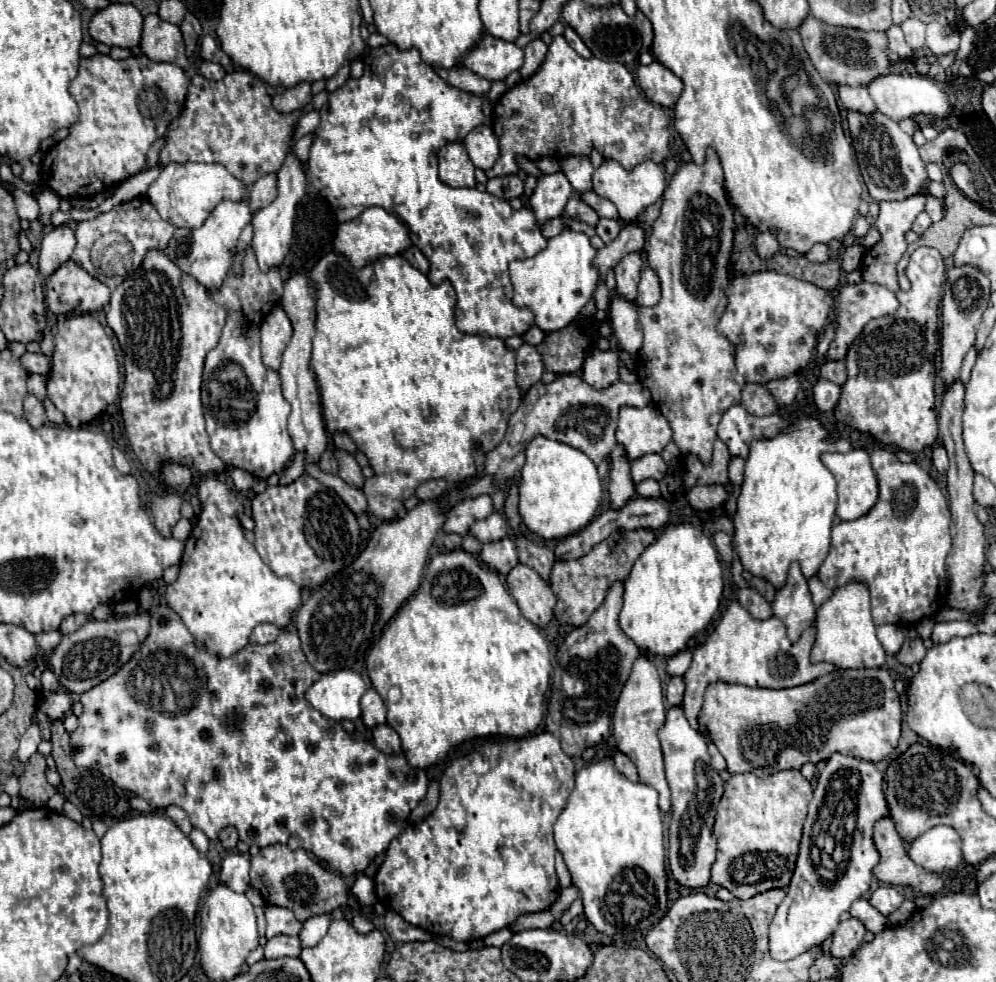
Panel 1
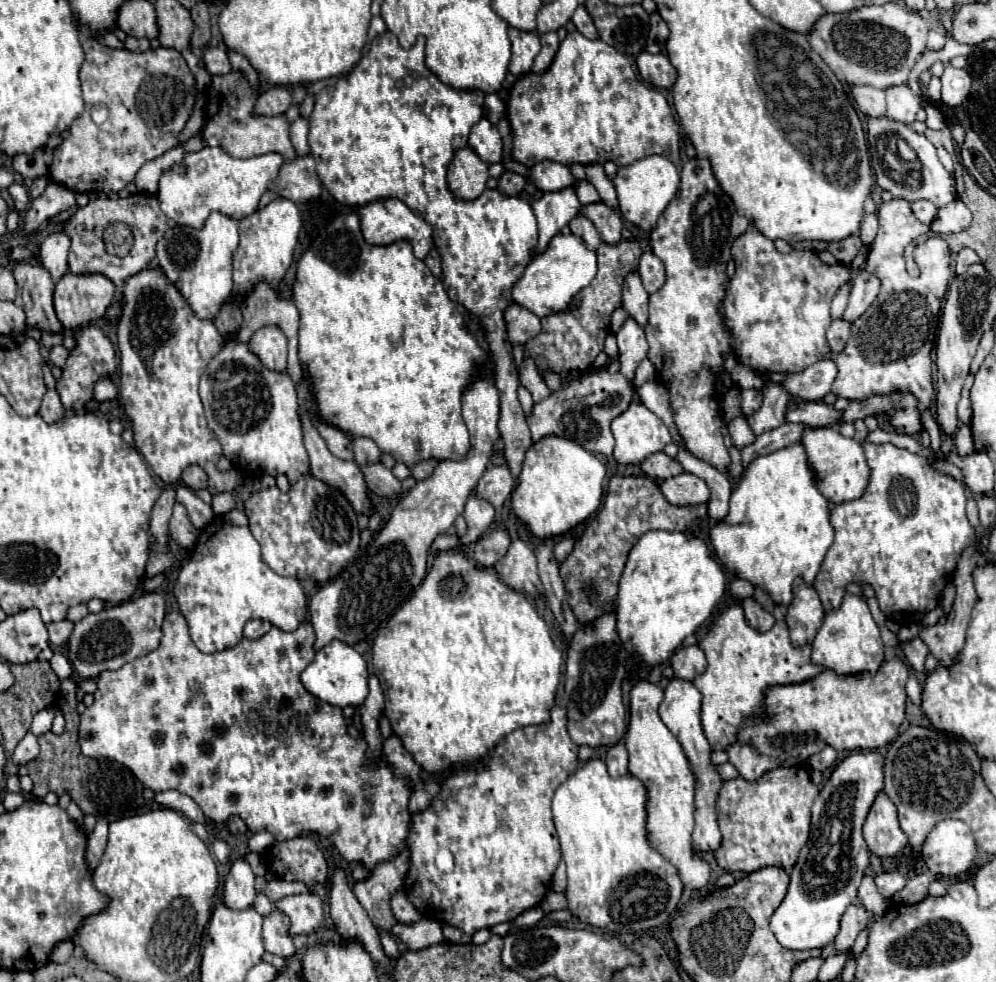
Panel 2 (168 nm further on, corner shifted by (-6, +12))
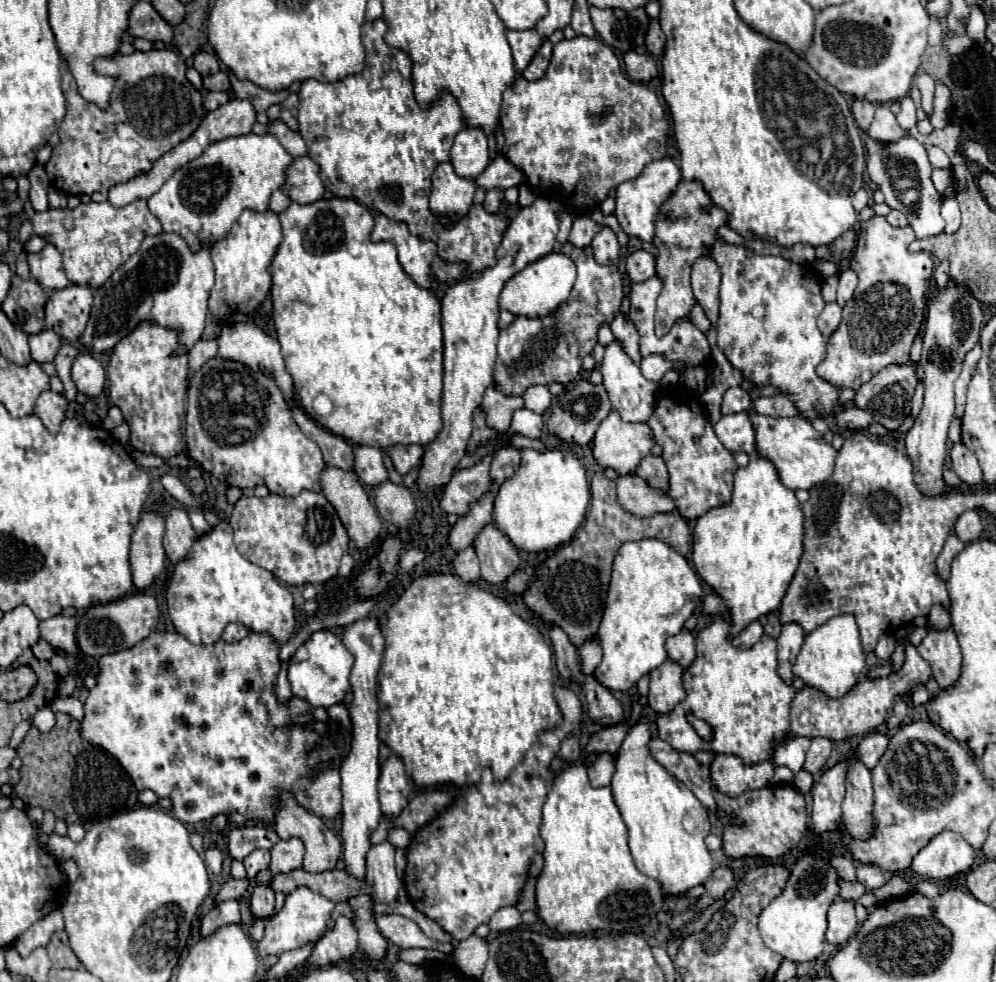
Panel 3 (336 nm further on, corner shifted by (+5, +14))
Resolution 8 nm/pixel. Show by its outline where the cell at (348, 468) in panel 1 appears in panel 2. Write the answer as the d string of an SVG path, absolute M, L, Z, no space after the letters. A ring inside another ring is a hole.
M365 464L359 468L365 476L365 484L369 492L377 496L387 496L387 498L401 494L401 482L383 464Z

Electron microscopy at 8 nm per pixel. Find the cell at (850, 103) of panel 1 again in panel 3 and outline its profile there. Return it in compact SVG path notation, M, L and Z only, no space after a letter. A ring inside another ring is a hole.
M854 100L852 104L852 114L856 118L856 124L862 128L862 130L868 130L872 118L874 118L874 110L876 106L872 102L866 102L866 100Z

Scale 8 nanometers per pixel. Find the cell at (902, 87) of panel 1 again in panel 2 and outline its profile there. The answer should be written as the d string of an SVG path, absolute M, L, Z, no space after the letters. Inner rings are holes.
M909 82L899 86L885 88L887 94L887 116L893 120L901 120L903 124L913 124L915 114L921 108L921 100L909 88Z

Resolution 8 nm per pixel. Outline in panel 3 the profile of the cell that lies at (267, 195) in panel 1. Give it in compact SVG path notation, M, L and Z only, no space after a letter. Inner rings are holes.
M308 156L296 158L294 164L286 170L286 184L282 190L298 204L310 204L320 200L324 194L320 166Z

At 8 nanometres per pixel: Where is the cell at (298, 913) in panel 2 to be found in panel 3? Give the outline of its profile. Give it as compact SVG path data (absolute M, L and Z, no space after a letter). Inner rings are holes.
M300 886L298 890L290 892L284 902L284 908L280 912L276 912L266 924L264 938L258 942L260 958L264 958L268 954L280 956L286 950L296 950L308 942L318 942L328 932L328 922L330 922L334 908L336 908L334 900L330 900L322 894L316 894L306 886Z

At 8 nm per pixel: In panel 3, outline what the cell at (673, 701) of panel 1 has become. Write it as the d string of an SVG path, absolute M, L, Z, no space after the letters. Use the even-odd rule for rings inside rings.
M682 628L678 634L670 636L666 640L666 648L668 648L668 656L674 658L682 668L690 666L690 662L694 660L694 636L690 630Z

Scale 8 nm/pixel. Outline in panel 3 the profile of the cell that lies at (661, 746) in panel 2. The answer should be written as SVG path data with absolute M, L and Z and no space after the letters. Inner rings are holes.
M640 720L630 728L618 750L616 772L610 788L628 826L628 844L636 868L658 880L666 896L678 896L704 884L714 872L712 856L704 844L704 838L710 834L710 816L698 798L682 786L682 782L650 758L650 750L646 750L650 738L652 730L646 720Z

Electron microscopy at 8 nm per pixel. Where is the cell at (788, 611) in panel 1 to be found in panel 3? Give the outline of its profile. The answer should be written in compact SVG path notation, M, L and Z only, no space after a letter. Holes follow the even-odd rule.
M798 624L782 626L782 634L778 638L778 676L790 686L794 684L792 666L802 648L802 642L804 642L804 632Z

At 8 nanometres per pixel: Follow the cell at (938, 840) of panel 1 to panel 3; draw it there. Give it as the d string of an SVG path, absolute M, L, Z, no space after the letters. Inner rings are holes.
M950 830L934 836L912 860L912 872L926 880L952 878L960 872L968 872L974 866L976 850Z

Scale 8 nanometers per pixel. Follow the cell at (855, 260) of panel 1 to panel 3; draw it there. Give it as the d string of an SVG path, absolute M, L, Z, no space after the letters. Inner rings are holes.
M846 230L840 238L836 238L832 244L826 246L818 246L816 248L816 258L818 260L832 260L832 262L842 262L848 260L854 252L856 246L856 232L854 230Z

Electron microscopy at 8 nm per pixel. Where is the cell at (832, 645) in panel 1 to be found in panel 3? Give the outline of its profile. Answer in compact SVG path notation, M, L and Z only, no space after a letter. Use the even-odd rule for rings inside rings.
M842 614L826 622L824 626L810 632L802 644L802 650L794 662L794 676L804 682L804 686L818 688L828 698L844 696L866 670L864 650L860 644L860 634L856 618L852 614Z

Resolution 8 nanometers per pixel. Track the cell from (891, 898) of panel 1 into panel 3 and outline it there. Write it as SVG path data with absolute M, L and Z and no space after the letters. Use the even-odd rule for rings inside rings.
M868 864L856 868L856 878L858 878L858 882L862 882L866 888L880 888L880 886L886 882L884 872L882 872L878 866L868 866Z

